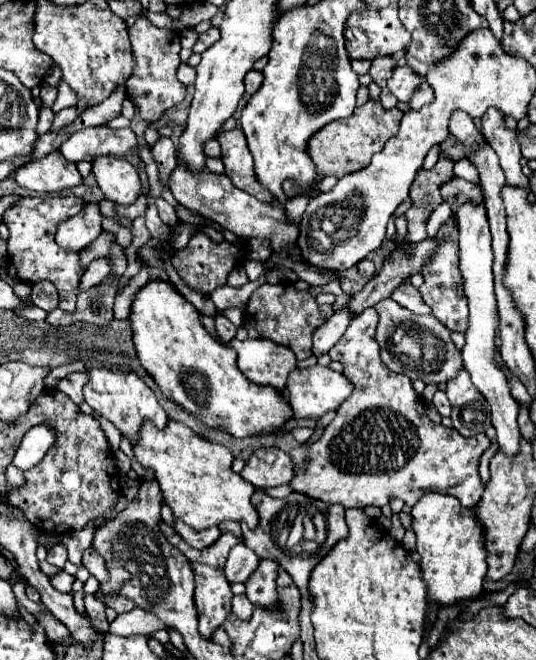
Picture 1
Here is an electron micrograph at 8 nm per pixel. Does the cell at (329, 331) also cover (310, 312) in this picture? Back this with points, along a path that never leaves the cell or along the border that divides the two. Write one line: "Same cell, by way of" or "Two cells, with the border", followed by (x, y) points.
Two cells, with the border (313, 354), (312, 334), (316, 328), (327, 322), (328, 318), (331, 318), (335, 311)

